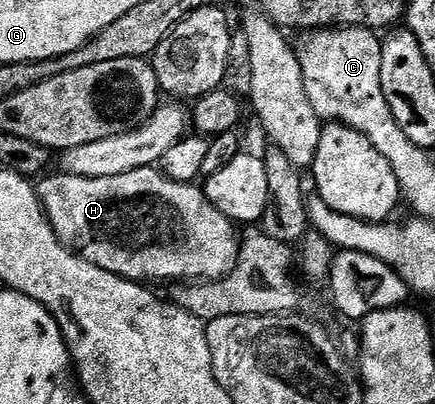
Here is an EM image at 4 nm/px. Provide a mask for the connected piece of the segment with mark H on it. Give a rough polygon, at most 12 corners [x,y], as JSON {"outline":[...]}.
{"outline":[[159,168],[62,172],[59,243],[140,284],[223,278],[241,241]]}

